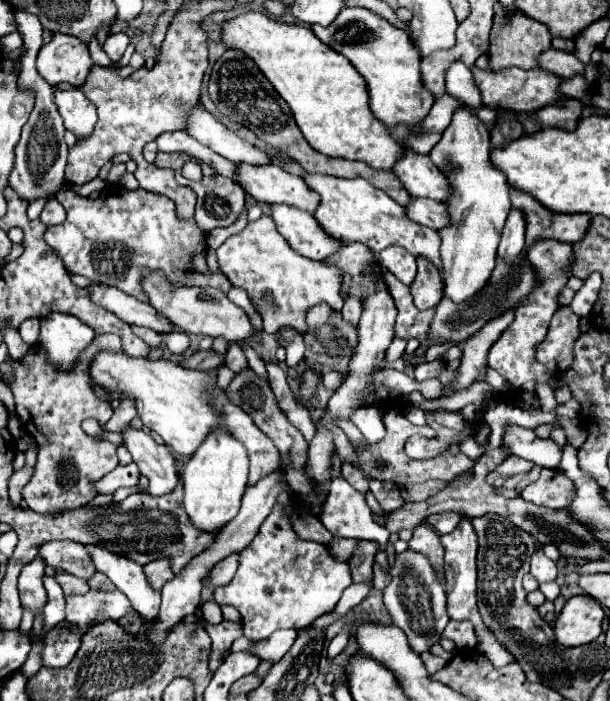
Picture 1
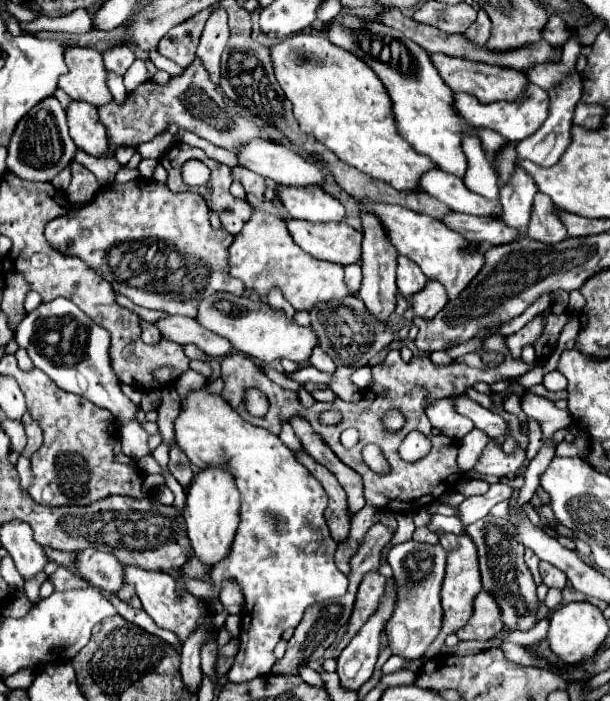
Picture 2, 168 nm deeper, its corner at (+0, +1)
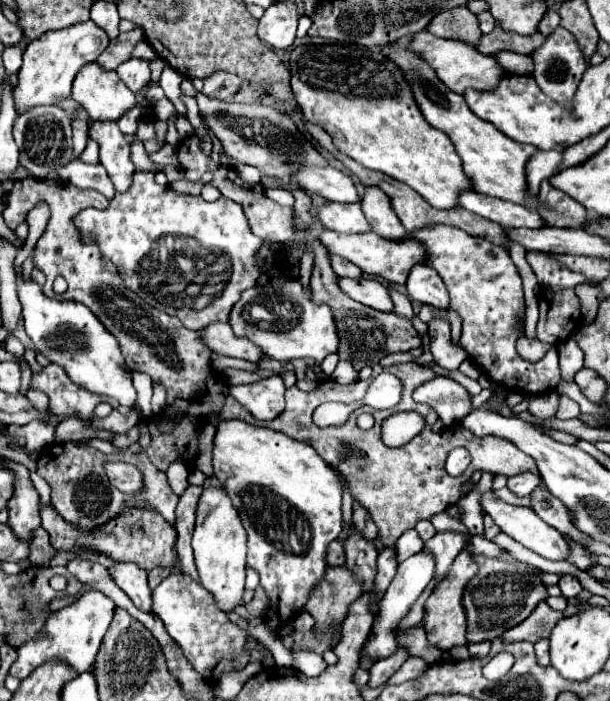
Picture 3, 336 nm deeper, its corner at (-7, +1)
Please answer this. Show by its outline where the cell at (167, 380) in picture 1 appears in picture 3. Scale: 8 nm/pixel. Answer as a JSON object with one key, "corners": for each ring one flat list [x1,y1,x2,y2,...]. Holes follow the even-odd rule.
{"corners":[[223,420,217,426,213,442,215,476,237,508,243,528,247,530,247,566,255,568,261,576,261,586,271,600,267,622,277,632,283,622,291,620,305,606,311,588,325,574,325,550,341,532,343,484,315,448,265,426,247,424,243,420]]}

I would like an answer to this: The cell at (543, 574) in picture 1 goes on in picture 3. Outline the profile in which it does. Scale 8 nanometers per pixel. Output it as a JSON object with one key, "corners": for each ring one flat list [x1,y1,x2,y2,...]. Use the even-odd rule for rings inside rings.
{"corners":[[565,574,565,576,559,580,559,588,561,588,561,592,563,592,565,598,575,598,575,596,579,596,581,590,583,590,581,582,579,582,575,576,571,576,571,574]]}

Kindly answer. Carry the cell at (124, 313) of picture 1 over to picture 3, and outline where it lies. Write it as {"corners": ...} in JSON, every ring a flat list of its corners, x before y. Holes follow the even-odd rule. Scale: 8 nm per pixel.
{"corners":[[213,322,205,330,201,330,207,346,223,356,233,356,233,358,243,358,251,364,259,364,265,356,259,346,255,346,251,340,235,336,233,328,229,322]]}

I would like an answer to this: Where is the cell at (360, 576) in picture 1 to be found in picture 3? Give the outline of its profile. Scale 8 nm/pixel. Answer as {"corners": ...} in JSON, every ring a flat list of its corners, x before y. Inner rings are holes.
{"corners":[[337,540,327,546,327,564,329,564,329,566,343,566,343,564,345,564,343,546,341,546]]}

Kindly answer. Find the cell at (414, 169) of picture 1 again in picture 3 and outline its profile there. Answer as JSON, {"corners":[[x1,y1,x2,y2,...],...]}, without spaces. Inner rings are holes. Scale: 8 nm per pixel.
{"corners":[[463,192,459,202,469,212,493,220,503,228,545,228,547,226,547,222,543,222,543,216,537,210,519,204,509,204,505,200,491,198,479,192]]}

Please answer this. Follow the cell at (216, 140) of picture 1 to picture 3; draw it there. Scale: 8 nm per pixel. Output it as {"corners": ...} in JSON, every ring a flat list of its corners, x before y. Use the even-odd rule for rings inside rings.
{"corners":[[303,166,295,178,305,188,305,192,319,194,329,202,355,204,361,200,351,176,333,166,325,166,325,168]]}

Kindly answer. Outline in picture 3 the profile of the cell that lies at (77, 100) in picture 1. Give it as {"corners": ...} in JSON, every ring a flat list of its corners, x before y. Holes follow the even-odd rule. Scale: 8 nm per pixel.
{"corners":[[91,122,89,138,99,142,101,164,105,166,115,190,127,192,127,188,131,188,135,166,129,156,131,146,123,138,123,132,119,130,119,126,115,122]]}

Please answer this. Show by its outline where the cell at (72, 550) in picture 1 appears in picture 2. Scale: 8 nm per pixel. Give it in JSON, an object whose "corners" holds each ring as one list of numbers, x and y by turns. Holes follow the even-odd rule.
{"corners":[[94,548,76,552,74,566,84,580,106,592,116,592,124,584,122,564,110,552,100,552]]}

